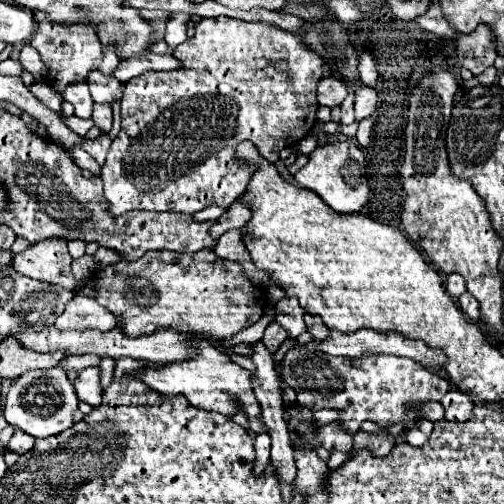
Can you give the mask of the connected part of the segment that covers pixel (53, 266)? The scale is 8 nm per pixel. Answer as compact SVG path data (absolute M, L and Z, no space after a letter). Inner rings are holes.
M45 239L13 257L13 269L37 281L61 285L63 289L77 289L79 281L71 273L71 255L67 241Z

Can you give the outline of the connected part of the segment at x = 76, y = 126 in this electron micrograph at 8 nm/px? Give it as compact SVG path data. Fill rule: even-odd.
M67 117L67 119L63 119L63 123L73 131L73 133L77 133L77 135L85 135L91 127L93 127L93 123L89 121L89 119L79 119L79 117Z

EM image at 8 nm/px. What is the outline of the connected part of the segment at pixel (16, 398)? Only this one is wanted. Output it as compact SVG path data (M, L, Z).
M53 367L47 371L31 371L31 373L25 373L23 377L19 377L17 381L13 381L13 387L7 393L5 419L13 427L17 427L33 437L49 437L49 435L57 435L73 425L73 413L77 411L77 403L79 403L79 399L75 395L75 389L59 367Z

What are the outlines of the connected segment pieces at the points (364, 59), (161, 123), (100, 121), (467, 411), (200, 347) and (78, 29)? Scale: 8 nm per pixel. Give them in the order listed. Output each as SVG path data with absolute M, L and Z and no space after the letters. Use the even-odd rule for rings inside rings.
M369 53L359 55L359 75L361 75L363 85L375 87L375 83L377 83L377 67L375 67L375 61L373 61L373 57Z
M211 17L211 19L203 19L201 23L197 23L197 31L193 37L189 37L187 41L183 41L181 45L177 45L175 49L175 57L179 57L179 61L183 61L183 69L175 69L171 73L143 73L139 77L133 77L131 81L125 83L125 93L123 93L123 105L121 105L121 131L117 135L117 139L111 143L111 149L107 153L107 161L101 167L101 179L105 183L105 199L109 203L107 213L111 217L119 217L127 211L133 209L149 209L149 211L179 211L179 213L195 213L211 203L221 205L221 207L229 207L247 187L247 181L253 173L253 167L243 165L237 155L235 155L235 147L249 139L261 153L261 157L265 157L267 161L275 163L279 159L281 149L285 147L293 147L297 145L303 137L307 137L307 133L311 133L311 129L317 125L317 99L315 99L315 87L321 79L321 67L323 67L323 57L319 53L315 53L313 49L309 49L301 37L279 29L273 23L265 23L265 21L241 21L241 19L233 19L233 17Z
M95 105L91 119L93 119L95 127L99 127L103 133L109 133L111 131L113 117L111 117L111 109L107 109L107 105Z
M449 389L443 399L441 399L443 407L445 407L445 419L447 421L467 421L471 417L473 411L473 399L459 391L459 389Z
M191 339L189 349L197 349L195 355L183 361L173 361L173 363L157 363L153 367L137 369L129 377L135 377L143 381L147 387L155 389L157 393L163 395L185 395L191 405L207 411L219 411L223 415L233 415L233 413L247 413L247 415L259 415L261 407L259 401L255 399L255 393L251 389L251 373L237 363L229 359L227 353L217 351L209 341L205 339ZM233 397L241 401L241 407L233 403Z
M41 21L29 43L39 51L43 63L49 67L45 79L57 93L63 93L73 83L87 81L87 75L93 69L99 69L103 75L109 77L119 63L119 57L115 57L111 49L101 49L99 37L95 37L95 31L89 25L57 25L55 21Z

